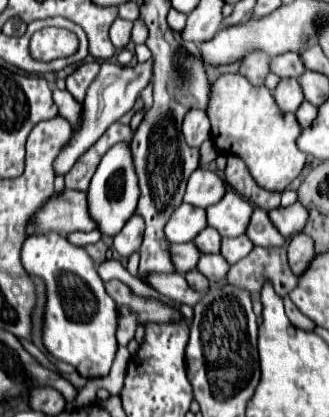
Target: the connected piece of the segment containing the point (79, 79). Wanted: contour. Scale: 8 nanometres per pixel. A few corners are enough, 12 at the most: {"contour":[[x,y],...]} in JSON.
{"contour":[[86,62],[66,78],[66,88],[78,102],[98,76],[100,64]]}

